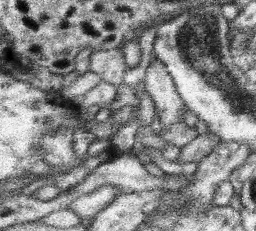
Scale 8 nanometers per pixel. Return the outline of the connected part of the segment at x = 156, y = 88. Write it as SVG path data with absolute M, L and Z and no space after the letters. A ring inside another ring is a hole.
M159 59L154 60L147 69L144 90L156 102L162 126L183 123L183 114L189 108L181 98L171 73Z

